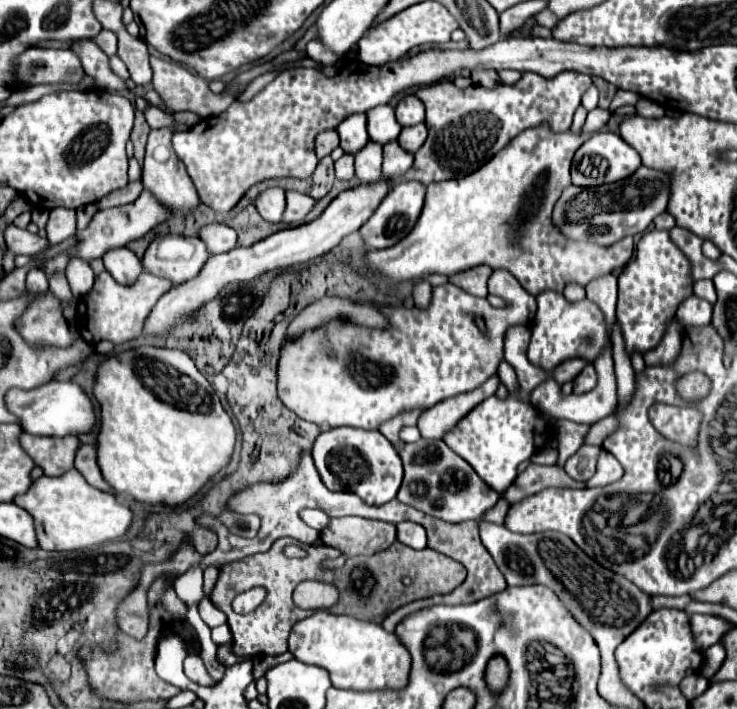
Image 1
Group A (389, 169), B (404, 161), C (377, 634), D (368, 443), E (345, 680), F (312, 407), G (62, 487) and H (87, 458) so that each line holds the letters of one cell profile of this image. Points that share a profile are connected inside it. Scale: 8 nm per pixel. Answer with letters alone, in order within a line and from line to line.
A B
C E
D
F
G
H

